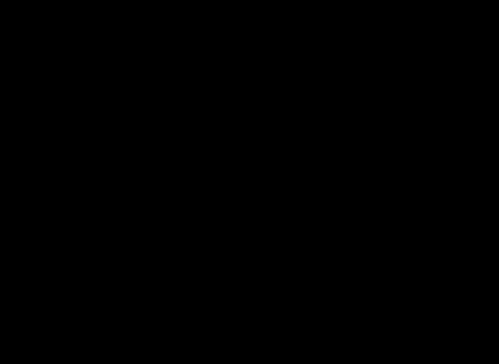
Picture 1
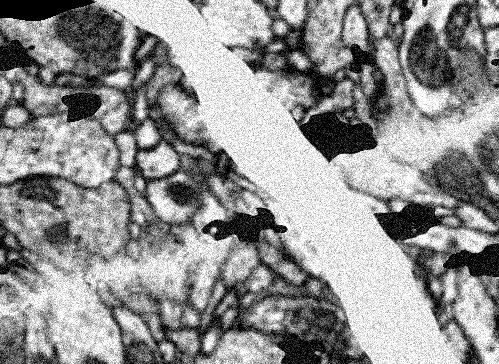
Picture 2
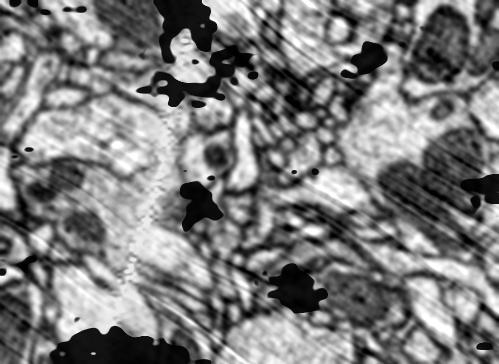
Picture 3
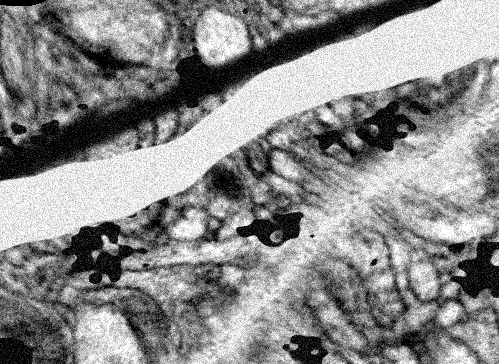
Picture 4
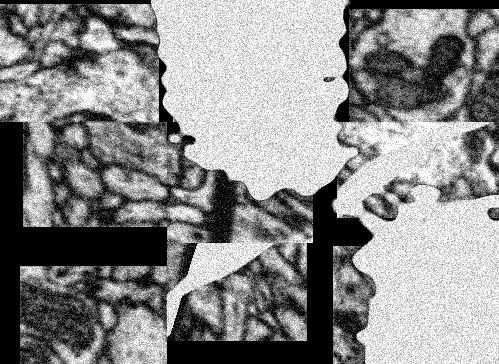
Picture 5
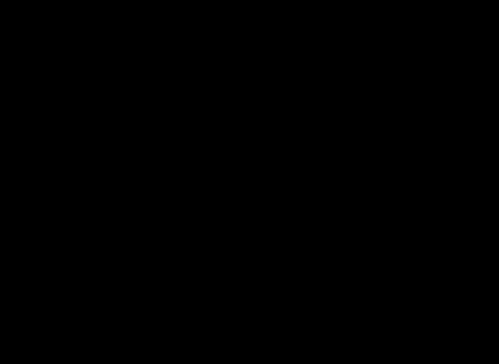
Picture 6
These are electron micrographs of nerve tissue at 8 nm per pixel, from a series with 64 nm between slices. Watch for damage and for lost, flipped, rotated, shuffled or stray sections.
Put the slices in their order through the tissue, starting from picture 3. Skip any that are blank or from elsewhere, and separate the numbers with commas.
3, 2, 4, 5

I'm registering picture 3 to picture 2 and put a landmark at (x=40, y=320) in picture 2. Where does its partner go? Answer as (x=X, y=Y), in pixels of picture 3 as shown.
(x=51, y=316)

